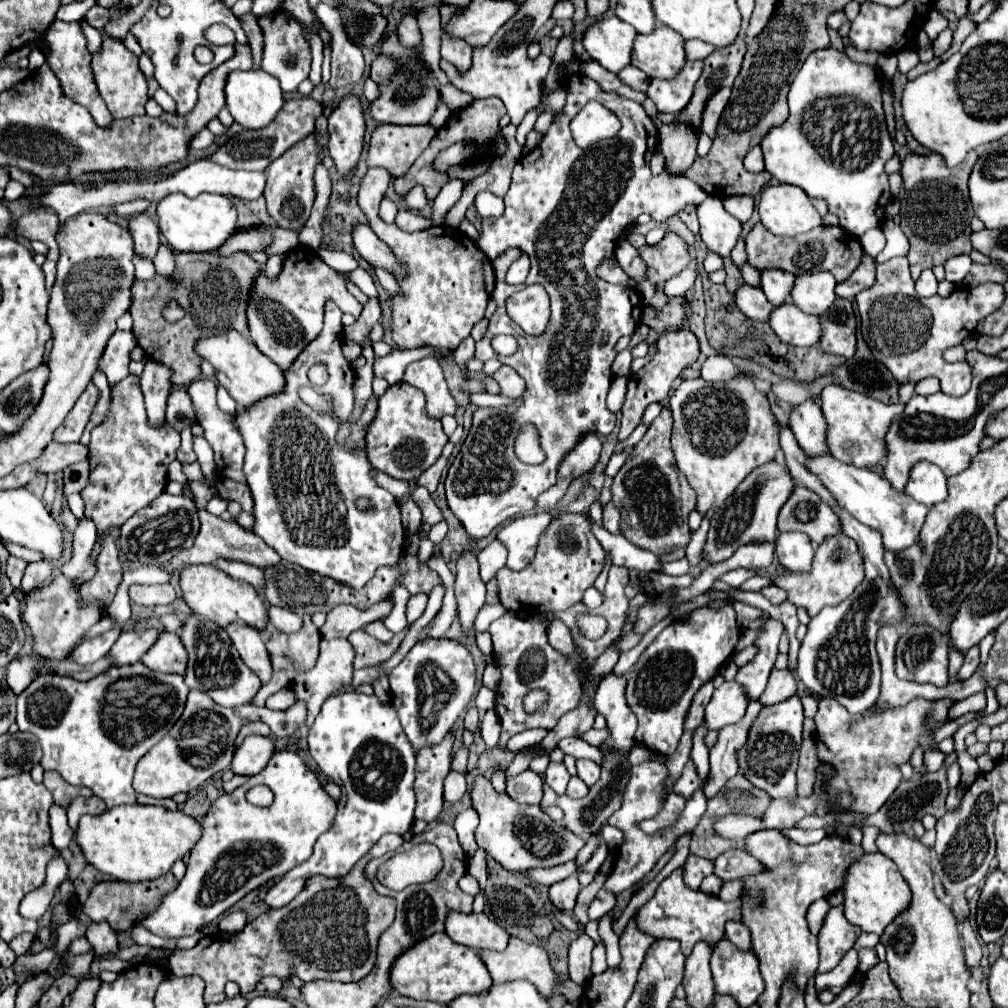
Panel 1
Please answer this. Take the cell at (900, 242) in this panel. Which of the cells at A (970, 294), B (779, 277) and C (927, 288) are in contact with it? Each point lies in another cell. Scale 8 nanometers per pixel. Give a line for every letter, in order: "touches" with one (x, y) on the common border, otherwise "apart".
A: touches (891, 258)
B: apart
C: apart

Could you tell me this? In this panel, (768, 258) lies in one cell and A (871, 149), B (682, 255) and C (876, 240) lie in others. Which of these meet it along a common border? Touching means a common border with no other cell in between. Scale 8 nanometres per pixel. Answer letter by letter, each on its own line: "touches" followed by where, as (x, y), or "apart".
A: touches (848, 232)
B: apart
C: touches (861, 245)

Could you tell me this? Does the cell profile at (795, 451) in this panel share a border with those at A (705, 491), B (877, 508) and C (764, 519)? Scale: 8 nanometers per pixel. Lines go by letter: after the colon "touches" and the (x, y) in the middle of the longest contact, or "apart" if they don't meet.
A: touches (778, 438)
B: touches (820, 482)
C: touches (788, 471)

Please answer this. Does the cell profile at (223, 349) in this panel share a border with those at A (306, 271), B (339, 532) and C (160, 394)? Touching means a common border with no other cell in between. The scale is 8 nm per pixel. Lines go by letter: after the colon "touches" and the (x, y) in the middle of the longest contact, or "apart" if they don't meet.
A: touches (263, 353)
B: touches (266, 395)
C: apart

